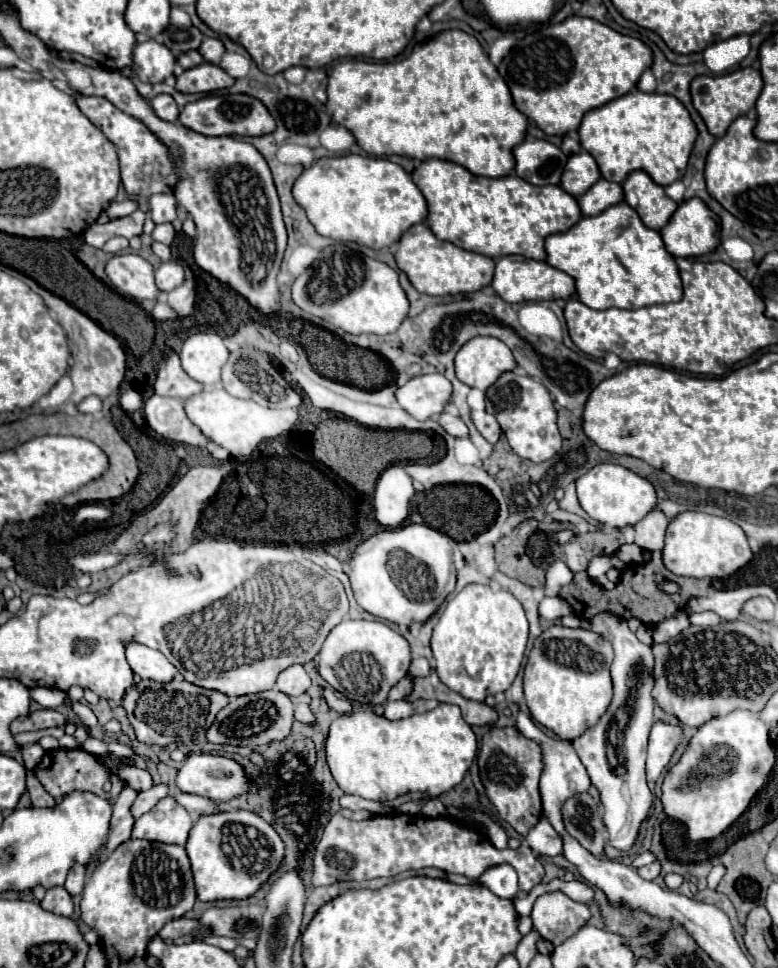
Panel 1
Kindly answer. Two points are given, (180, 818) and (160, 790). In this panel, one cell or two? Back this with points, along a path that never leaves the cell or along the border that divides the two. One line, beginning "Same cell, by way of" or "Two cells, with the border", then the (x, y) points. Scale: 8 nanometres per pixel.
Two cells, with the border (135, 820), (150, 811), (160, 799), (168, 796)

